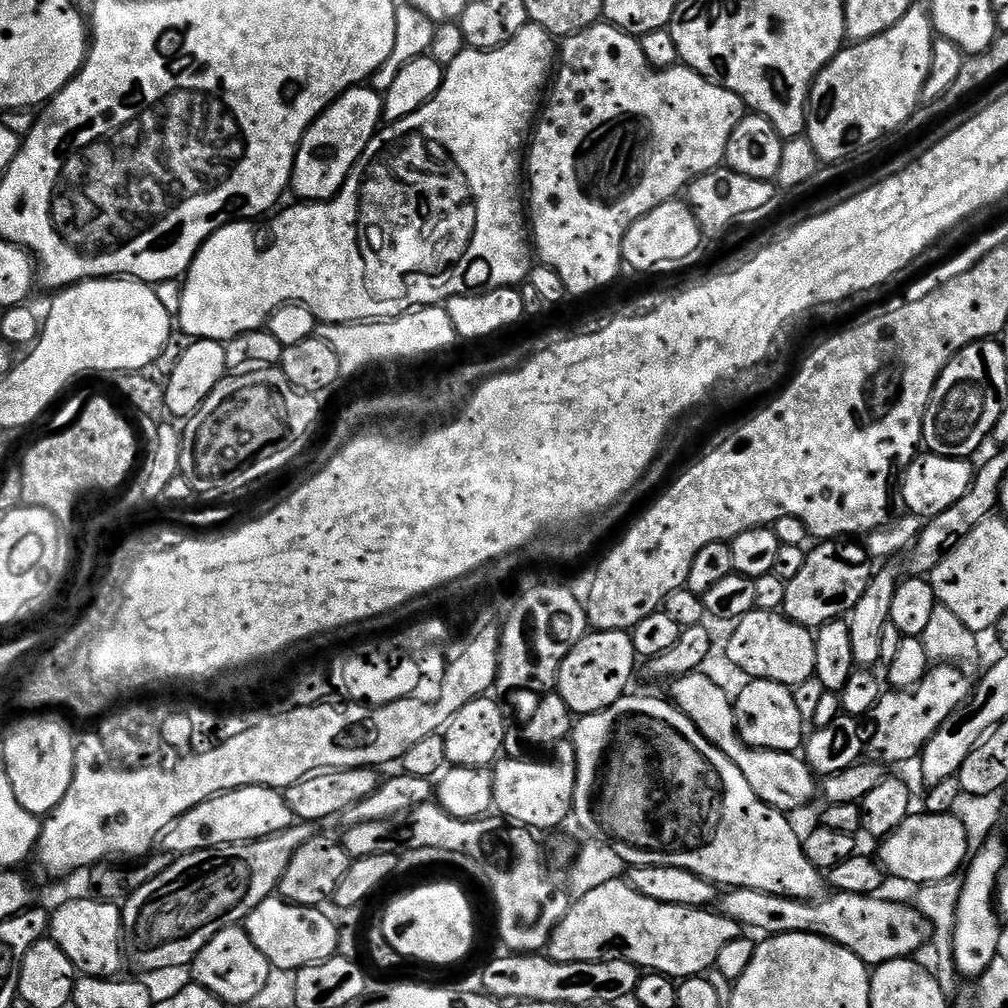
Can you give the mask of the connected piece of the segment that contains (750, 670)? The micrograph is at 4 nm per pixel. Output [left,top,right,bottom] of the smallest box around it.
[728,610,816,689]

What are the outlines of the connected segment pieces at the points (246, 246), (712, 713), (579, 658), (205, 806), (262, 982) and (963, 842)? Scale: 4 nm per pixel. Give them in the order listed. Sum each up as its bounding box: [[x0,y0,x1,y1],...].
[[182,22,557,342],[670,671,818,814],[555,631,638,717],[162,784,294,856],[190,926,272,1006],[879,810,970,886]]

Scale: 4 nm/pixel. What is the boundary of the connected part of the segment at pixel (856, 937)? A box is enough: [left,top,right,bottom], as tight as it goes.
[722,888,932,966]

